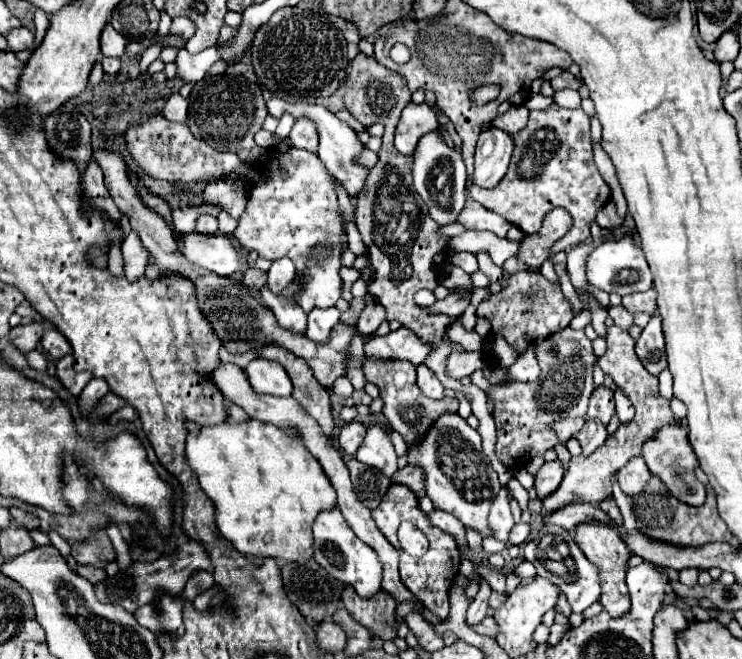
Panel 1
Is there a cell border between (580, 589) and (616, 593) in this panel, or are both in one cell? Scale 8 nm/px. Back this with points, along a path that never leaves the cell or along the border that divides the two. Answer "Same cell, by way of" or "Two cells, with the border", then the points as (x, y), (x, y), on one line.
Two cells, with the border (574, 535), (575, 542), (583, 551), (583, 554), (598, 568), (602, 590), (599, 601)

